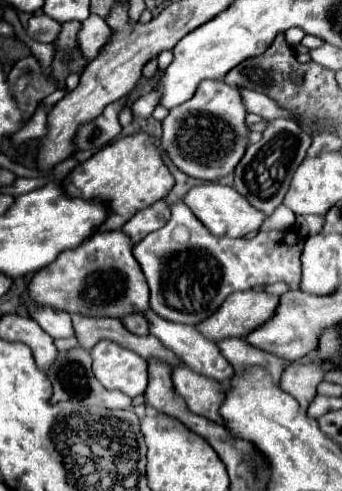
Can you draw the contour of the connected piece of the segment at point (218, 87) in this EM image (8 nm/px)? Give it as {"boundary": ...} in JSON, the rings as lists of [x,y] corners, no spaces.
{"boundary":[[[201,82],[193,98],[169,110],[163,120],[161,148],[187,176],[215,182],[231,174],[245,154],[249,134],[245,114],[247,112],[239,100],[237,88],[225,82]]]}

